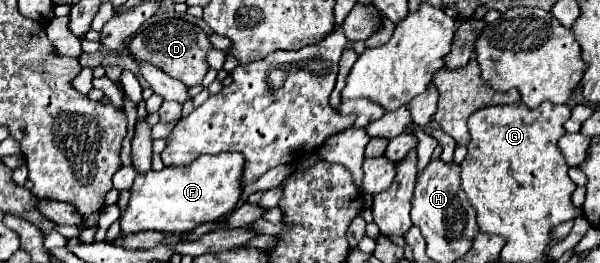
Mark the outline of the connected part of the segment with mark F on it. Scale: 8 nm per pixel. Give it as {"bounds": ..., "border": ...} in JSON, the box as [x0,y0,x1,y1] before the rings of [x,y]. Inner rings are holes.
{"bounds":[120,153,244,235],"border":[[[218,153],[218,155],[200,155],[190,165],[164,167],[162,171],[152,171],[152,173],[146,173],[144,177],[138,175],[130,189],[132,197],[130,197],[126,215],[122,215],[120,219],[122,233],[128,235],[138,231],[166,231],[172,235],[184,235],[184,233],[190,233],[200,223],[216,221],[222,215],[232,213],[236,203],[242,199],[242,193],[244,193],[242,173],[244,173],[242,153]]]}

